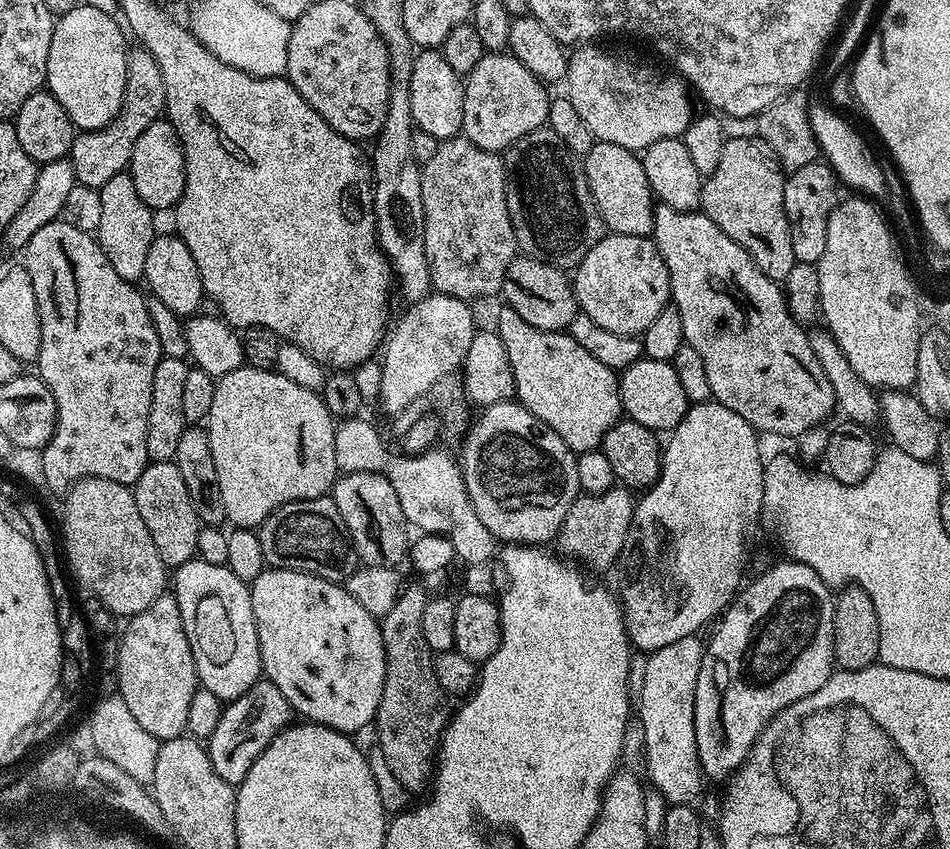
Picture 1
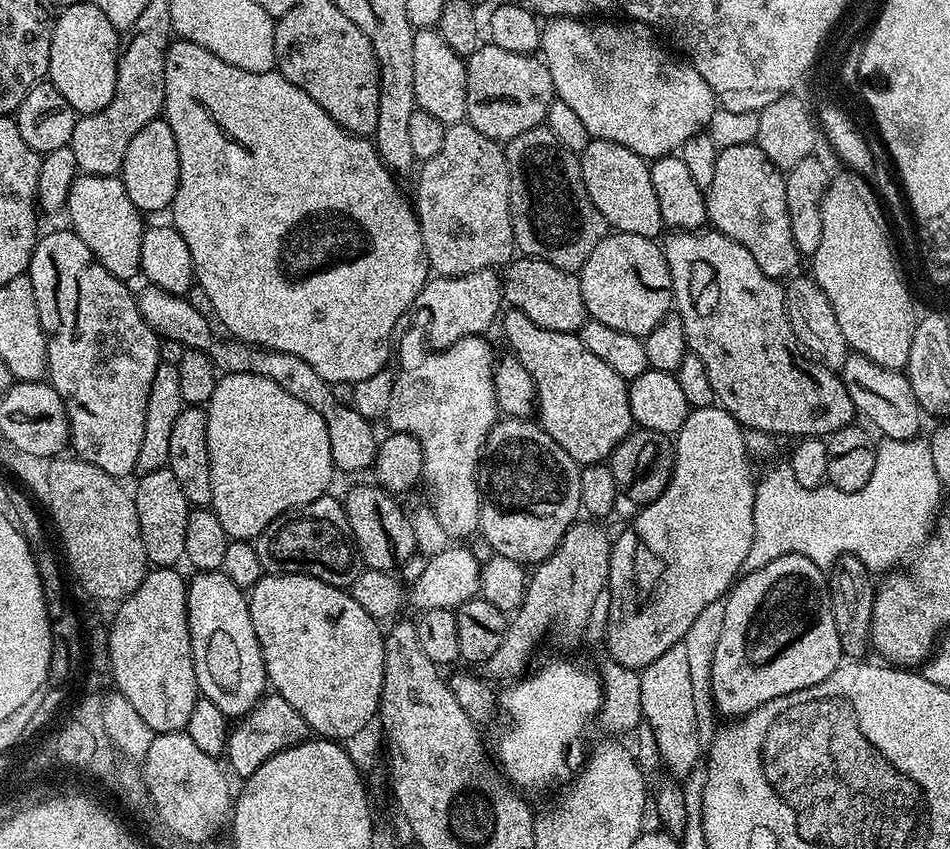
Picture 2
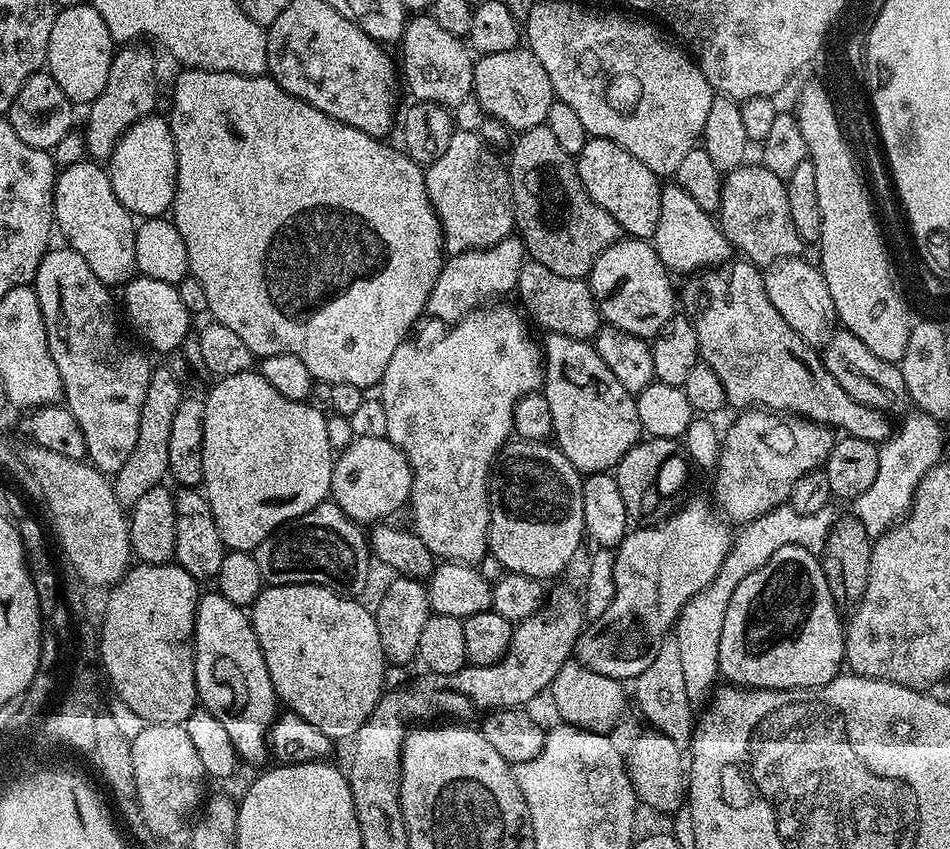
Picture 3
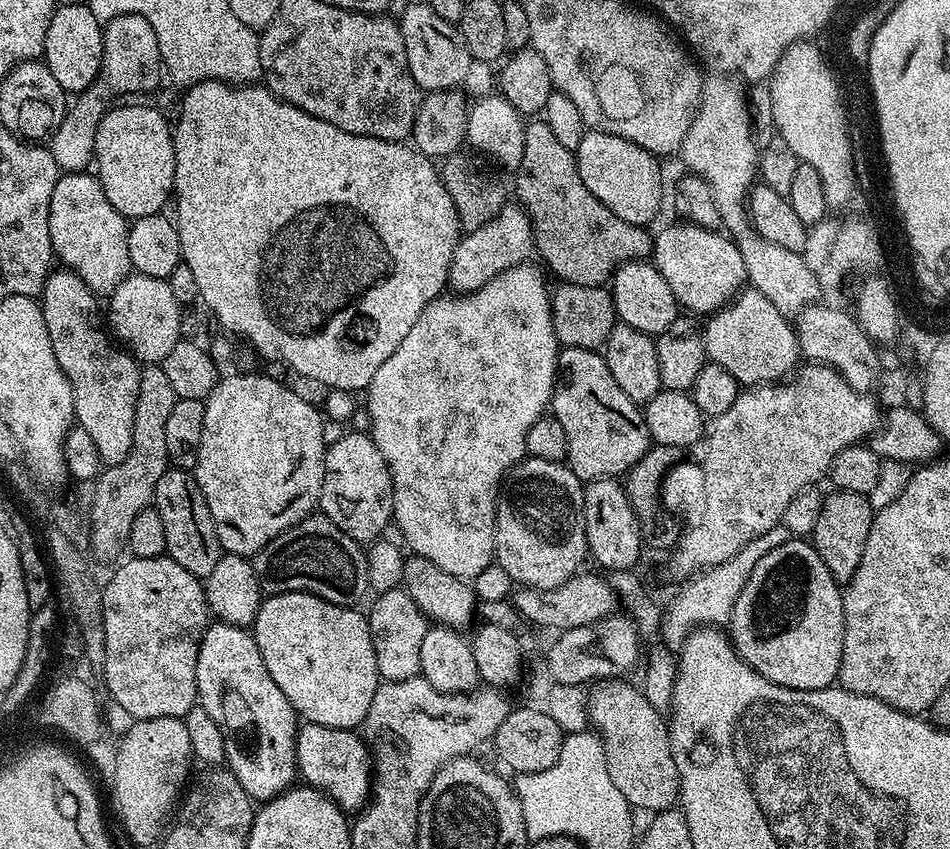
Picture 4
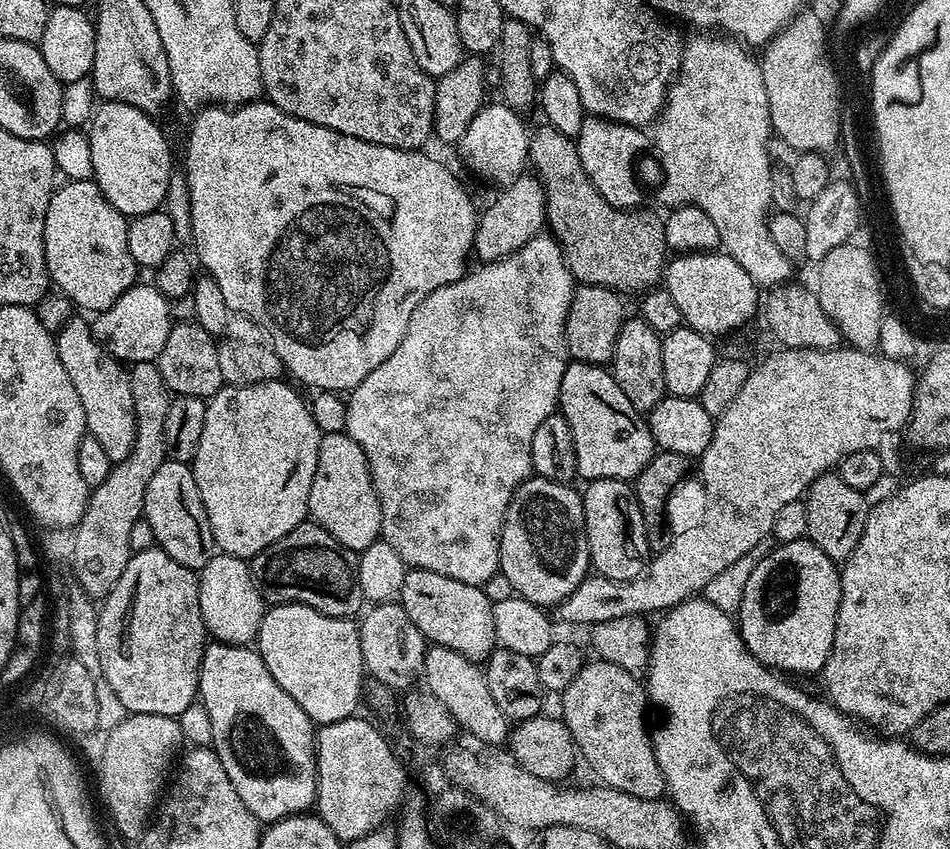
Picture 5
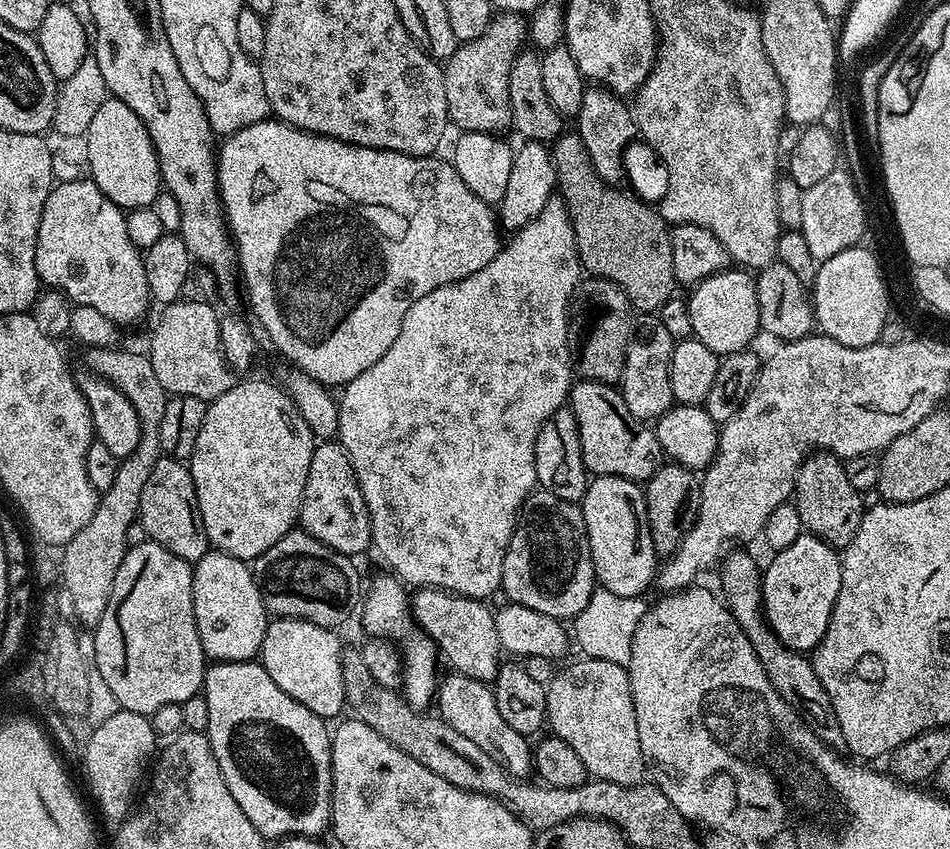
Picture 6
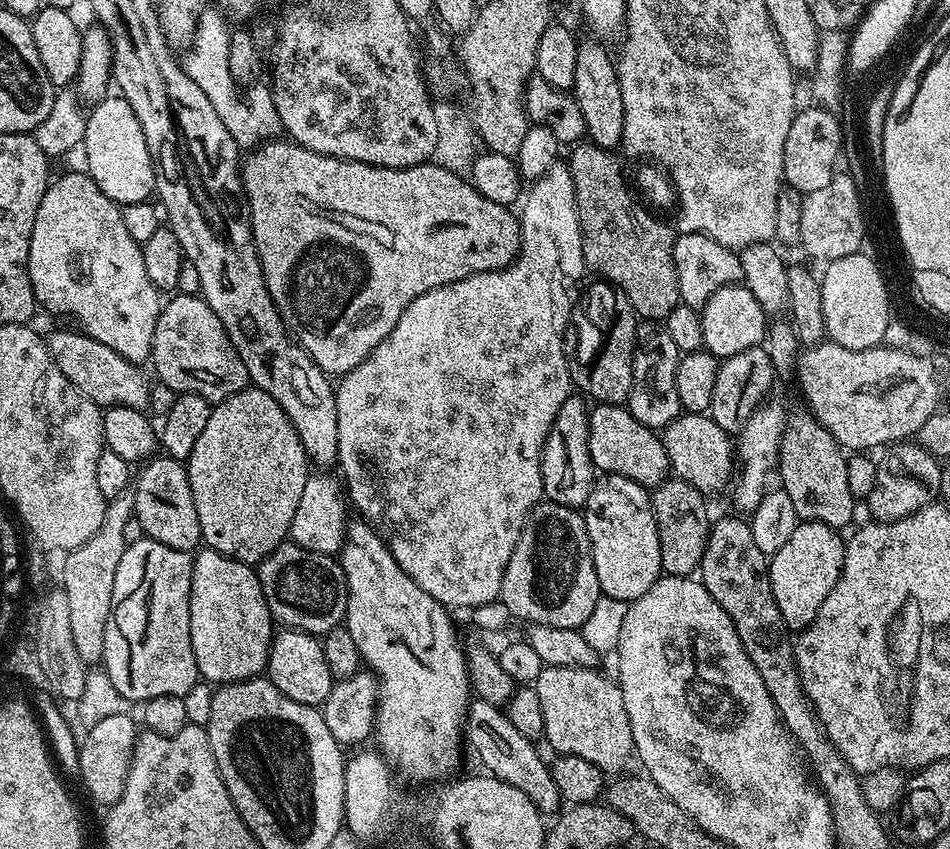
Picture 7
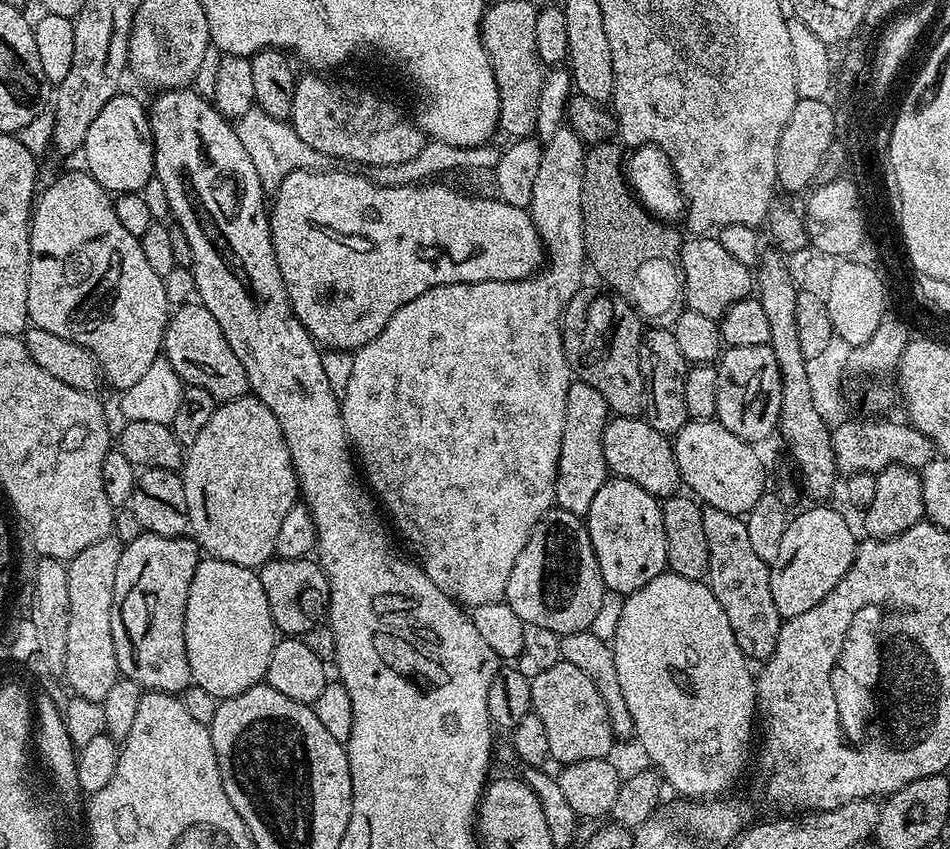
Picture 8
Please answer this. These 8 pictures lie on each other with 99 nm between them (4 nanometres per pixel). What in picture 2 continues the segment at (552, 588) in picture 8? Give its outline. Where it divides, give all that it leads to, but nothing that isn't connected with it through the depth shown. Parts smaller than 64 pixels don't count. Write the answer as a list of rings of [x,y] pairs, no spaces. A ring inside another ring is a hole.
[[[500,418],[497,419],[496,425],[490,430],[490,434],[484,443],[485,451],[482,456],[482,463],[478,469],[478,479],[480,482],[480,527],[479,535],[484,535],[486,543],[492,547],[491,551],[497,556],[505,556],[514,562],[525,566],[535,566],[542,563],[546,558],[550,558],[550,554],[554,554],[556,547],[562,542],[562,538],[572,529],[572,525],[577,523],[578,517],[582,512],[580,502],[580,469],[581,465],[576,463],[574,458],[570,458],[570,454],[566,454],[566,450],[562,450],[562,446],[558,446],[558,442],[554,442],[554,438],[550,438],[550,434],[546,434],[539,423],[532,418]]]

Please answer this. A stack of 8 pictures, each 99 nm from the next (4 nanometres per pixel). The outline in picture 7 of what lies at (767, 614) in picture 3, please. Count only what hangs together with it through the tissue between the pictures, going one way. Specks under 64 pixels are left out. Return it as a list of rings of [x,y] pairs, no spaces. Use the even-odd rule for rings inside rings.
[[[806,520],[796,525],[786,546],[782,546],[782,550],[770,557],[770,586],[774,590],[774,602],[778,602],[778,610],[788,629],[809,628],[820,612],[822,602],[826,602],[826,594],[830,594],[830,590],[834,590],[834,586],[840,581],[845,546],[845,541],[842,536],[840,540],[840,536],[837,529],[822,522]]]

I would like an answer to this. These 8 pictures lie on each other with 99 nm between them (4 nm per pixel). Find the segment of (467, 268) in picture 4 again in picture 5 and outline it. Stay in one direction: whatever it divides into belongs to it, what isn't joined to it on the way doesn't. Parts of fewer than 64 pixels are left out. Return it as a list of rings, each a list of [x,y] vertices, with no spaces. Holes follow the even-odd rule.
[[[521,174],[512,184],[501,187],[492,205],[479,213],[472,251],[477,261],[501,260],[514,254],[530,238],[541,235],[546,228],[544,188],[532,174]]]

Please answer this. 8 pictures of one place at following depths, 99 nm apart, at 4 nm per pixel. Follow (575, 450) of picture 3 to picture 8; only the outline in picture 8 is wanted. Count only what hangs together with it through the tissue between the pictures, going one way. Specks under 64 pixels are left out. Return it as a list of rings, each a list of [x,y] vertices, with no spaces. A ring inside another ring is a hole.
[[[634,416],[609,419],[602,438],[602,450],[606,454],[609,473],[613,477],[642,486],[642,490],[657,498],[675,496],[682,488],[672,446],[673,441],[665,433],[654,430],[654,426],[650,426],[647,420]]]

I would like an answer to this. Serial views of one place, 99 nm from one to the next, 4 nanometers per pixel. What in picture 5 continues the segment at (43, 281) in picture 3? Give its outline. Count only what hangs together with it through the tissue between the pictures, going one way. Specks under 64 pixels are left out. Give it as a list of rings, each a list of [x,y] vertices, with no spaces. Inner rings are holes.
[[[73,315],[71,320],[66,321],[65,325],[62,326],[59,332],[55,333],[56,337],[56,349],[58,350],[58,358],[62,362],[62,366],[66,369],[66,374],[70,377],[70,382],[74,382],[74,390],[78,390],[78,399],[82,402],[82,410],[86,410],[86,426],[88,427],[87,435],[98,438],[98,442],[102,446],[103,452],[107,454],[113,464],[122,462],[127,456],[130,455],[130,450],[134,450],[134,434],[136,433],[136,415],[134,414],[134,394],[132,393],[132,378],[129,369],[125,367],[123,363],[117,360],[107,351],[103,345],[99,344],[98,341],[92,337],[90,323],[83,315]]]

